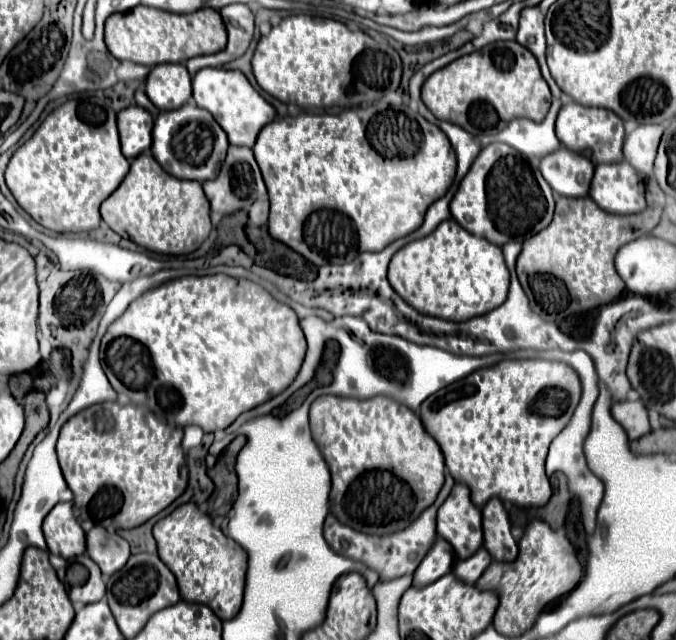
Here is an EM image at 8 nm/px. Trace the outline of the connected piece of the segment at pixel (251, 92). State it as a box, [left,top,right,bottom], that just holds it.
[193,69,275,147]

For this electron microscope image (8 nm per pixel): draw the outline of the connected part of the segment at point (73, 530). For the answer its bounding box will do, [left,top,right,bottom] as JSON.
[43,503,87,559]

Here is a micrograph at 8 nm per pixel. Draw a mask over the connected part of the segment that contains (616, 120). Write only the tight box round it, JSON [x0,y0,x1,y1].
[555,103,623,165]

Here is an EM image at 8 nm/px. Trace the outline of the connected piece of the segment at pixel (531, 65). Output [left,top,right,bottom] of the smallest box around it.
[421,41,551,137]

